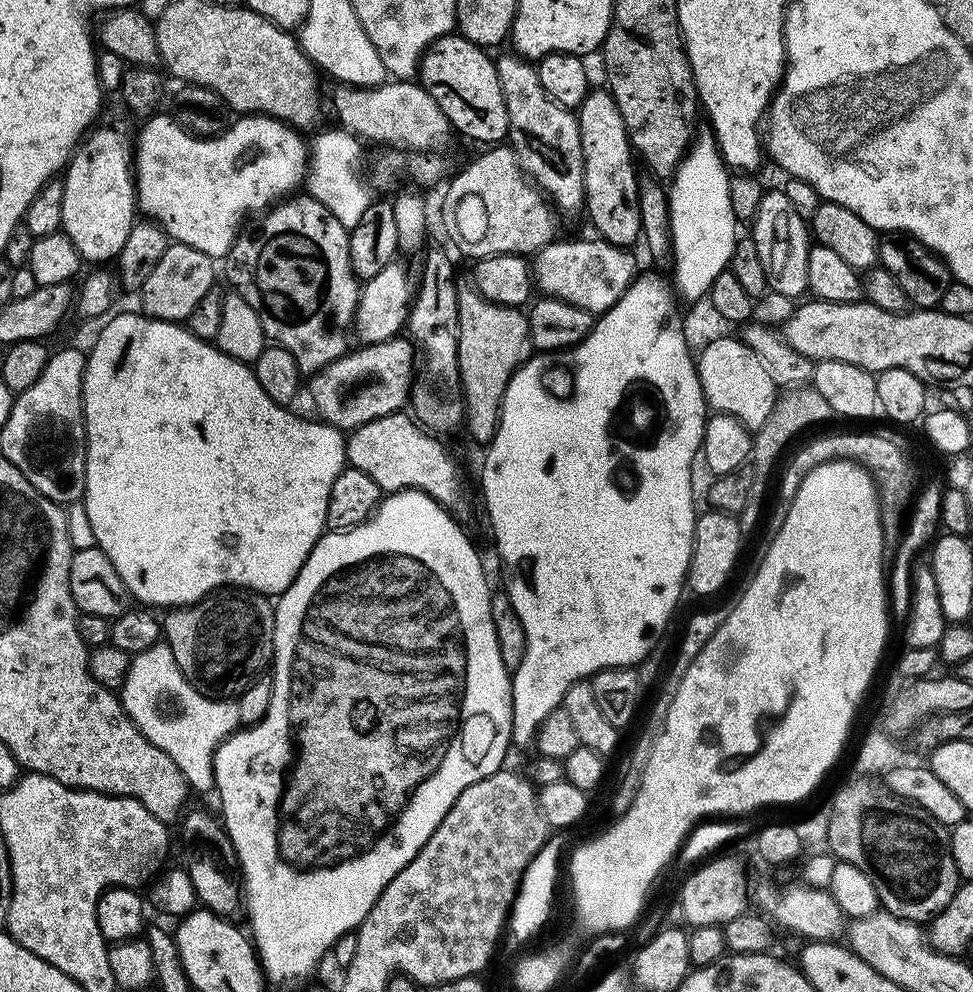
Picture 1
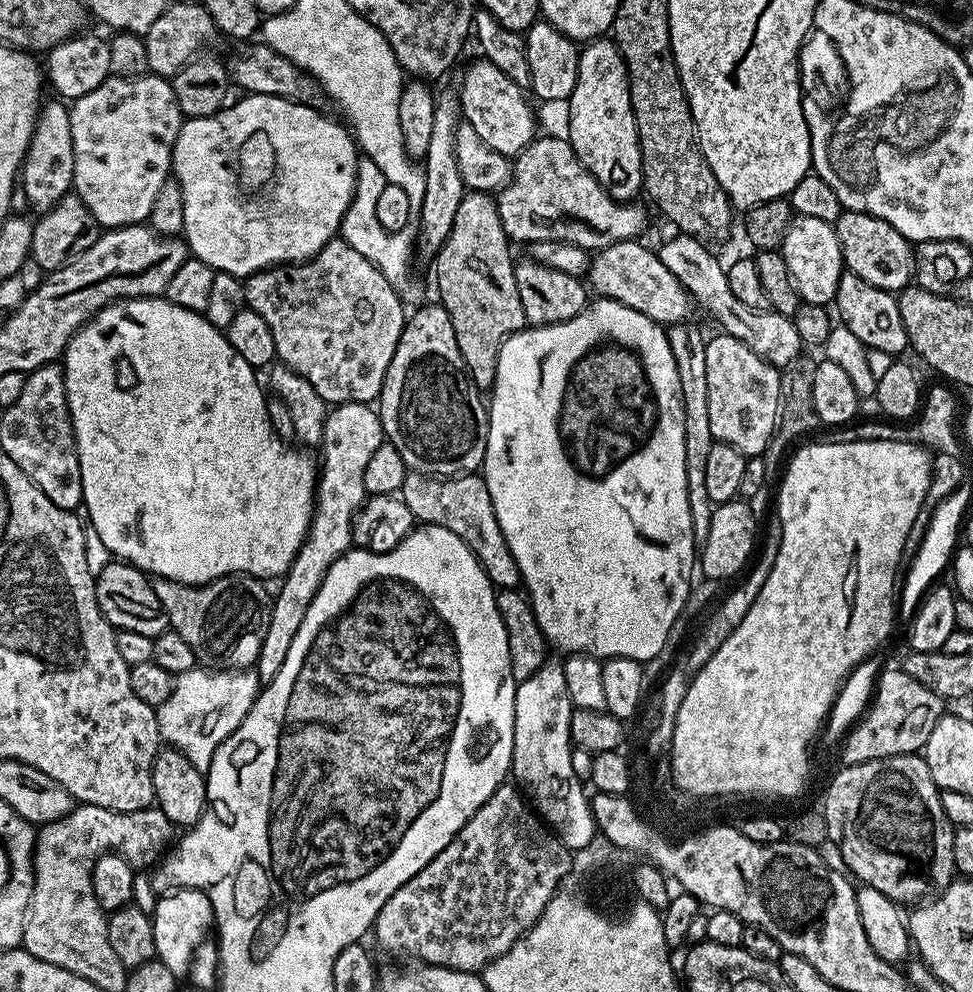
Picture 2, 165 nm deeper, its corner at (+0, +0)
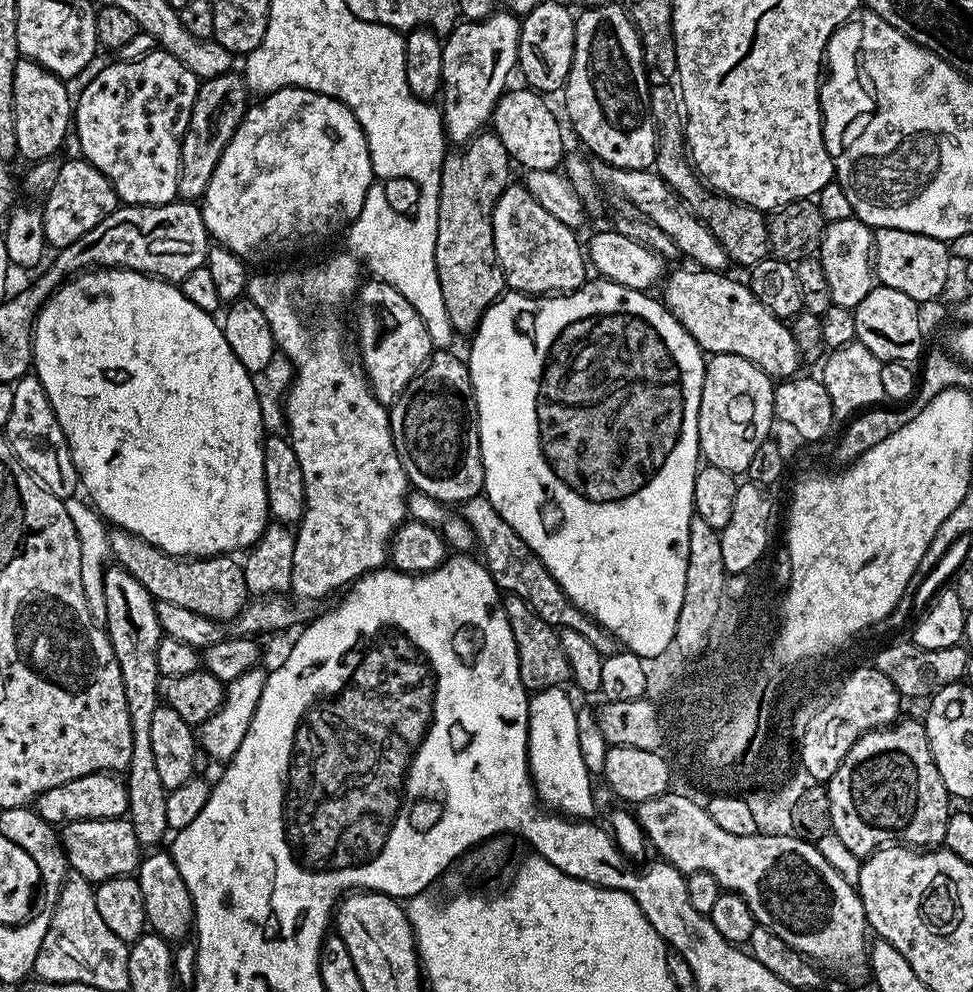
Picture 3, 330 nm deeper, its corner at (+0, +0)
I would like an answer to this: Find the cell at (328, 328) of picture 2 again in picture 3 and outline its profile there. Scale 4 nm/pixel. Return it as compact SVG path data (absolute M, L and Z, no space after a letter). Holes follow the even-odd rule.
M375 278L369 281L369 284L368 281L361 283L358 299L355 301L356 336L360 339L358 360L378 402L391 406L404 393L408 383L428 363L428 357L432 355L434 347L423 324L423 318L395 286Z

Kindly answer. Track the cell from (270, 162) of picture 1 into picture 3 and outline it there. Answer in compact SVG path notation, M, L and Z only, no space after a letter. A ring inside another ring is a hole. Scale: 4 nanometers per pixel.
M279 88L277 92L267 93L261 100L264 100L261 104L253 103L247 109L238 130L234 130L234 138L230 138L226 150L222 150L222 158L218 158L218 166L214 166L214 178L210 178L210 186L206 186L206 194L202 201L204 225L209 237L215 243L226 246L234 254L238 254L245 262L260 260L268 251L272 251L276 256L284 256L287 252L294 251L296 247L308 248L319 240L330 239L339 228L347 229L352 221L359 217L363 203L366 202L367 190L374 184L370 150L364 131L352 111L343 102L305 88Z

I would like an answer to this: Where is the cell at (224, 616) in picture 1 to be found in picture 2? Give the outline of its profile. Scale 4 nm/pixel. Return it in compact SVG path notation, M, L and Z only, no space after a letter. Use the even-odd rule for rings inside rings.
M233 574L219 576L208 584L179 584L177 580L167 580L161 576L152 580L154 594L158 594L158 602L162 602L162 610L168 619L171 631L176 632L194 650L197 661L209 670L239 672L253 667L262 650L262 638L266 638L266 630L272 613L272 596L264 589L265 581L255 576Z

